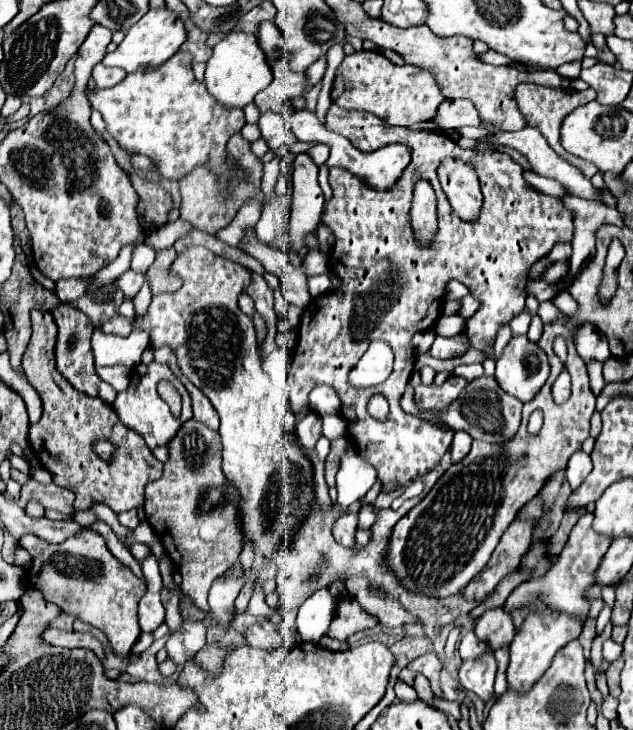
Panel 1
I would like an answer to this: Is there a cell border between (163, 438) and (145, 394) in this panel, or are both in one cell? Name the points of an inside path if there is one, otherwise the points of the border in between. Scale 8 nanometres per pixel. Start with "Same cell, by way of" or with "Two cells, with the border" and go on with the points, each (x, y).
Same cell, by way of (158, 416)

